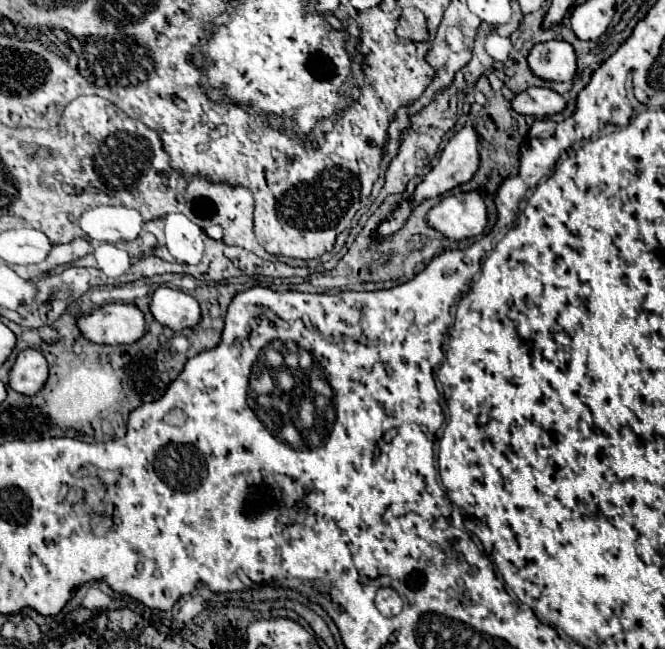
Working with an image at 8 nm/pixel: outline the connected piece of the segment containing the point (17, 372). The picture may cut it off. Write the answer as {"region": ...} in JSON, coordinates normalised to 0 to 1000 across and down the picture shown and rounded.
{"region":[[[44,536],[26,549],[23,564],[17,567],[17,576],[14,576],[14,595],[23,604],[53,610],[68,595],[71,579],[74,579],[74,570],[71,570],[68,549],[59,539]]]}

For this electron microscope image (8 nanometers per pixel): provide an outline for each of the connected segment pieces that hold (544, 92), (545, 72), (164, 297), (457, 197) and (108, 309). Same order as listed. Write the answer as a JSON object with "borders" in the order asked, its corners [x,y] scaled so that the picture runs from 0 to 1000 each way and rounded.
{"borders":[[[[798,136],[789,139],[786,145],[777,145],[771,154],[771,166],[780,176],[795,176],[795,179],[829,179],[844,173],[850,163],[853,154],[829,136]]],[[[850,62],[814,65],[805,71],[805,77],[798,77],[795,102],[817,123],[850,126],[868,111],[868,83],[865,74]]],[[[251,441],[233,447],[227,462],[227,481],[236,496],[257,505],[260,512],[272,512],[275,505],[290,505],[302,493],[299,465],[284,453]]],[[[723,293],[669,302],[645,327],[645,345],[675,370],[717,364],[732,348],[732,317]]],[[[158,468],[155,475],[143,478],[140,484],[119,490],[116,502],[122,505],[125,518],[146,530],[200,530],[218,515],[218,484],[203,468]]]]}

